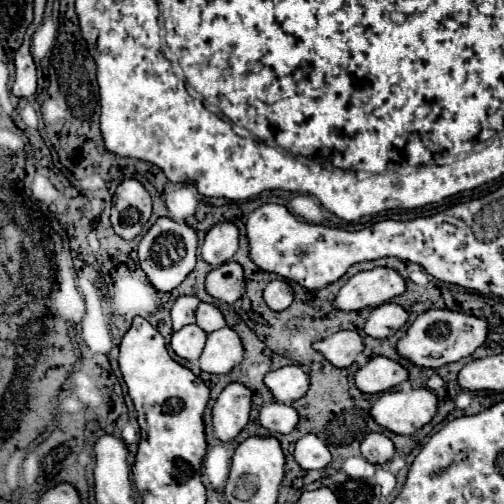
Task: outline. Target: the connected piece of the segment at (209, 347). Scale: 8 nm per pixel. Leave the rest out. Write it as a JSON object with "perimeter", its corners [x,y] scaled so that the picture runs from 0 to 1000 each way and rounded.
{"perimeter":[[[452,647],[413,663],[409,690],[393,714],[397,734],[417,742],[452,742],[464,726],[480,718],[476,690],[480,679],[472,663]]]}

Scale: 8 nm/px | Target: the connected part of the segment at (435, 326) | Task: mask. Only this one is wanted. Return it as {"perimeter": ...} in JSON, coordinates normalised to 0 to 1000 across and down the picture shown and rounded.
{"perimeter":[[[849,615],[833,623],[806,655],[806,663],[786,679],[786,698],[833,730],[873,730],[881,722],[933,706],[964,679],[964,663],[968,643],[956,631],[893,615]]]}

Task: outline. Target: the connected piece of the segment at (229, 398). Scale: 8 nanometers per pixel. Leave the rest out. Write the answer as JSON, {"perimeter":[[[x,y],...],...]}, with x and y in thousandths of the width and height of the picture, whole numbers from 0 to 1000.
{"perimeter":[[[452,762],[421,810],[421,849],[433,873],[456,877],[492,837],[496,821],[496,774],[484,762]]]}

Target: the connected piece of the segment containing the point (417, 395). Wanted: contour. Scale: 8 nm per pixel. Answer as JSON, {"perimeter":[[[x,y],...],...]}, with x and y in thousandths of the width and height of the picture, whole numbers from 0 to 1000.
{"perimeter":[[[829,770],[829,774],[810,774],[810,778],[762,778],[742,806],[734,810],[734,825],[766,853],[782,857],[782,861],[821,861],[825,853],[833,853],[841,841],[849,841],[869,810],[869,790],[845,774],[845,770]]]}

